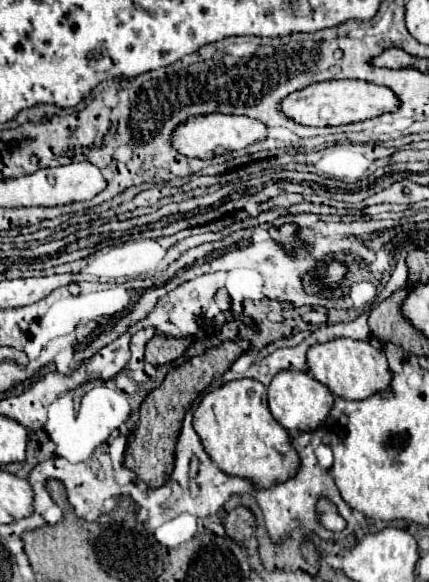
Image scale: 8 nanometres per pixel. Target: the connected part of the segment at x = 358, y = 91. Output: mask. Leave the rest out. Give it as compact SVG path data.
M331 79L325 83L311 83L309 87L295 91L293 95L287 95L281 99L281 111L289 119L293 119L299 125L311 125L311 127L325 127L325 125L345 125L355 121L365 121L389 111L395 111L399 105L395 93L387 87L379 87L375 83L367 81L351 81L351 79Z

